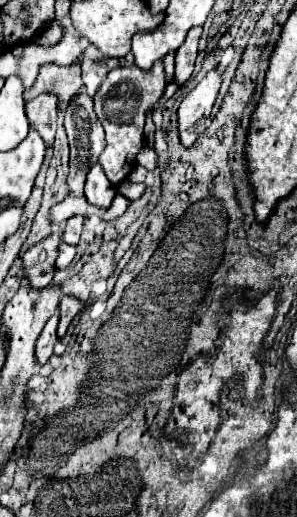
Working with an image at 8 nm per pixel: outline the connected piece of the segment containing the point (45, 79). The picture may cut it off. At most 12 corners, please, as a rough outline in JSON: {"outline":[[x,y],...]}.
{"outline":[[48,63],[26,101],[52,91],[68,103],[80,91],[78,65]]}

